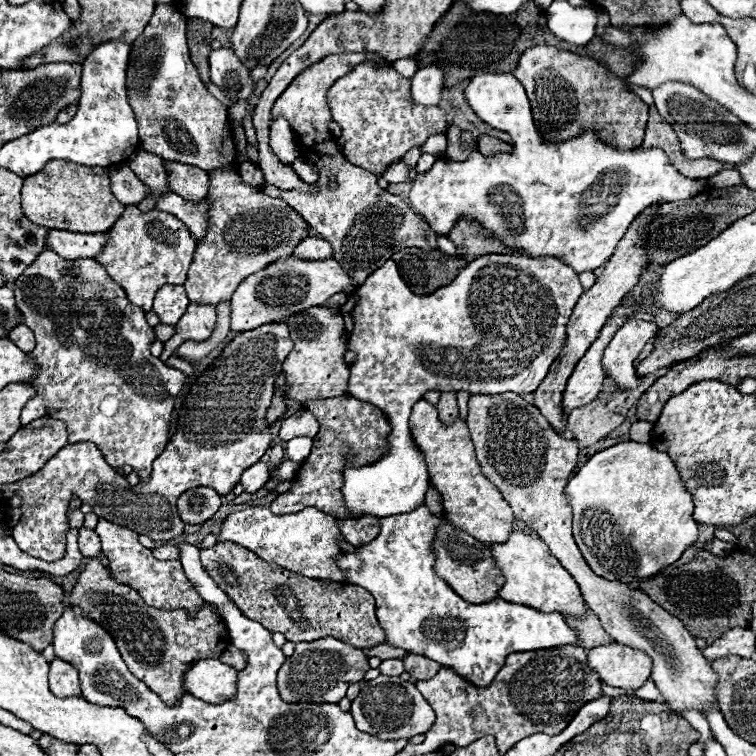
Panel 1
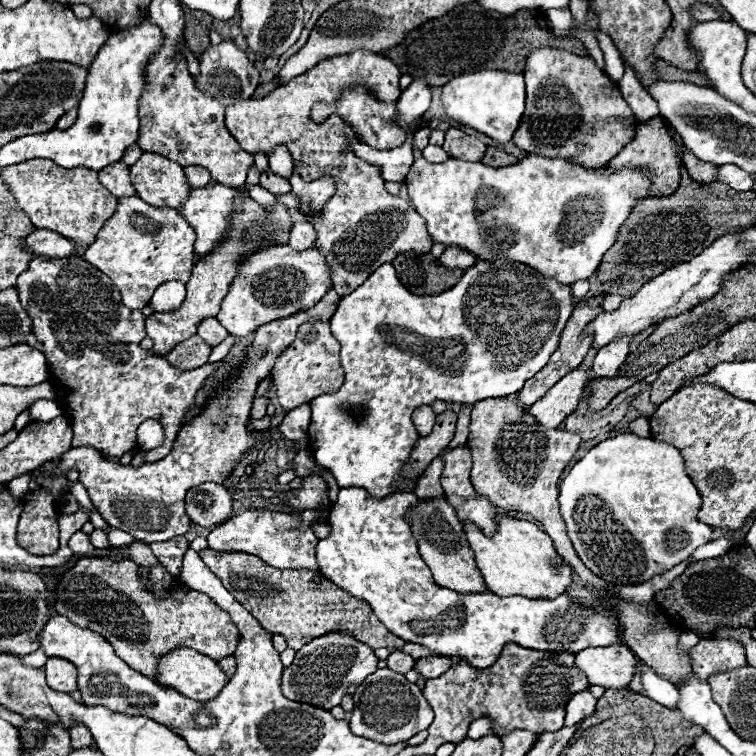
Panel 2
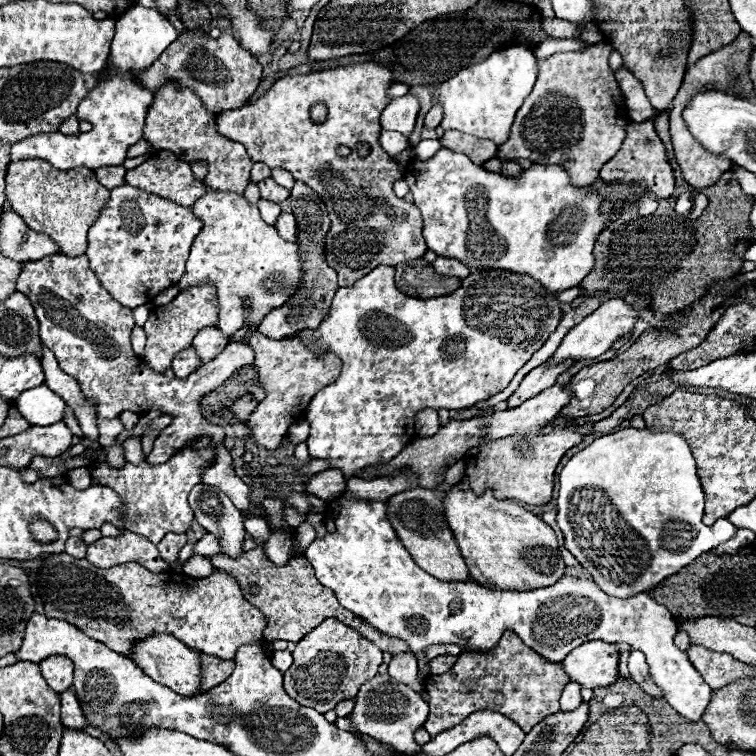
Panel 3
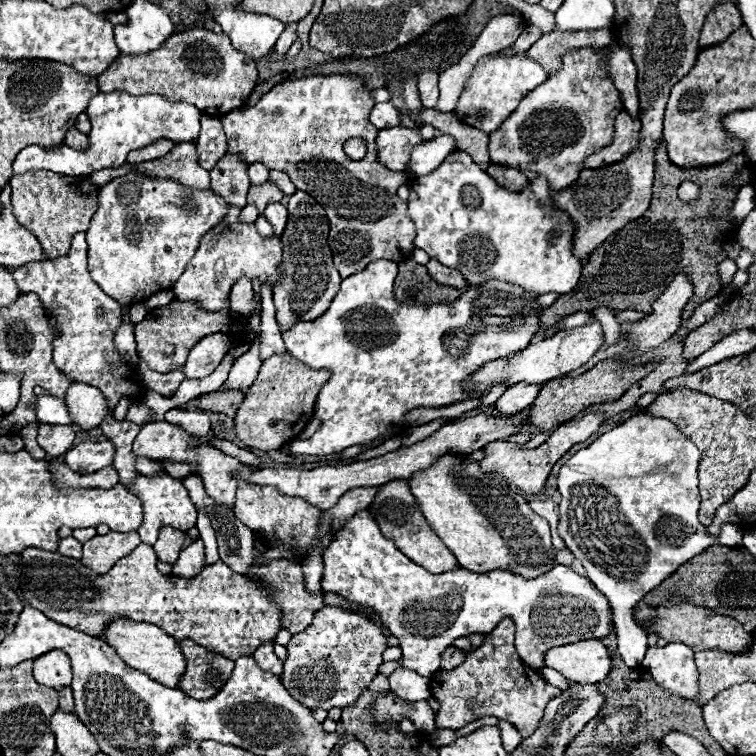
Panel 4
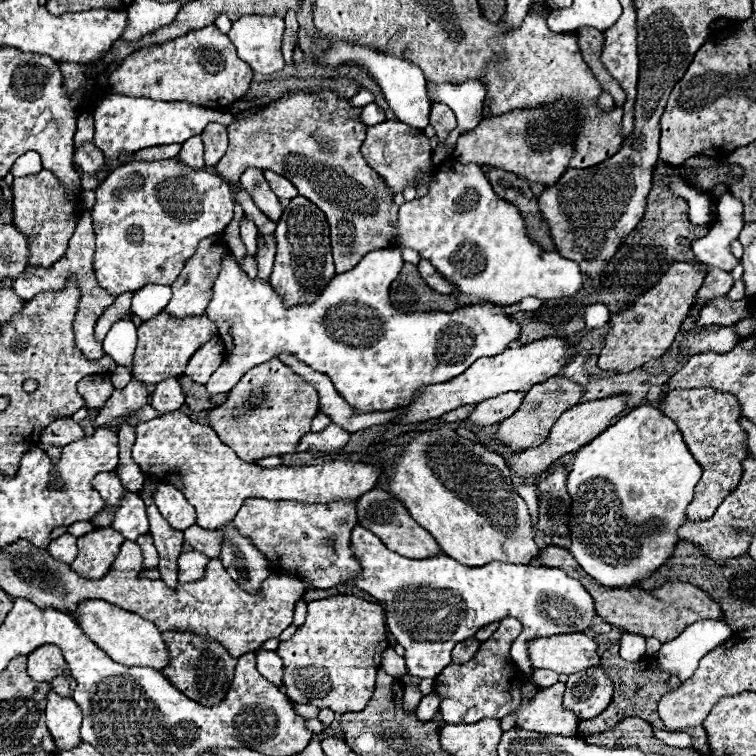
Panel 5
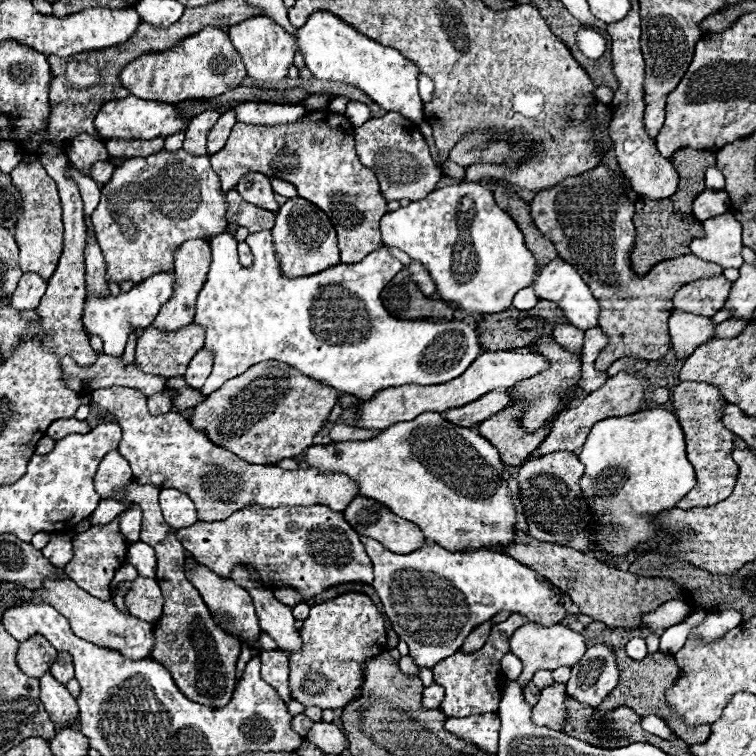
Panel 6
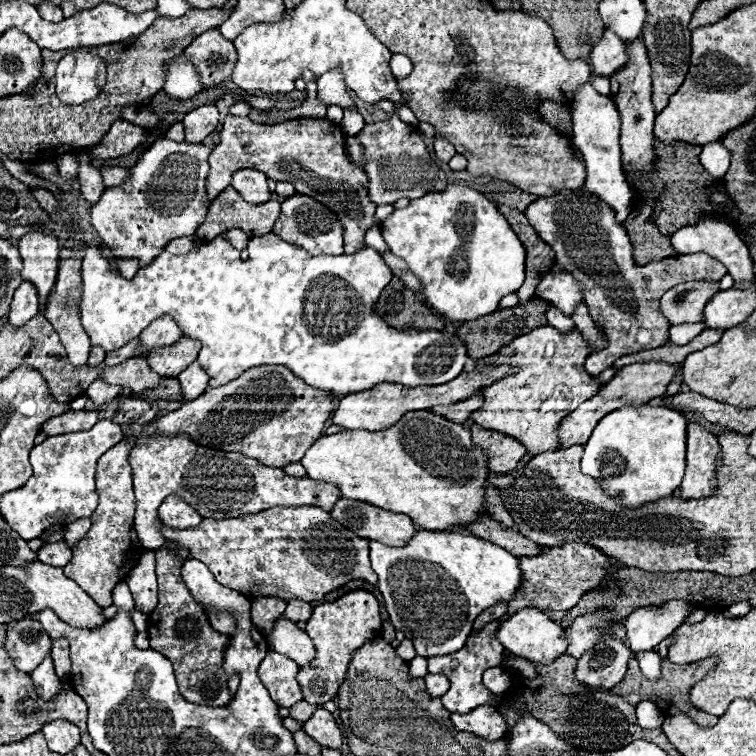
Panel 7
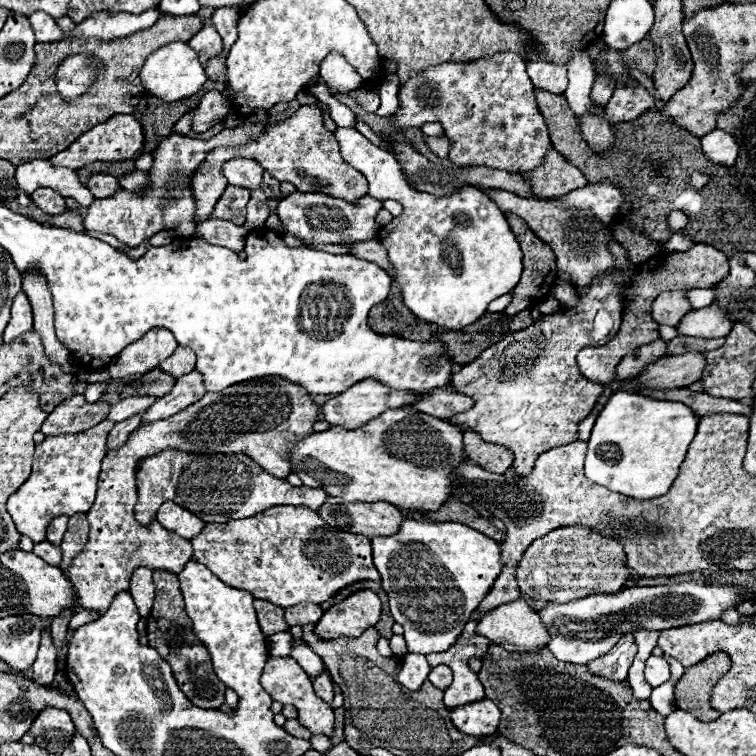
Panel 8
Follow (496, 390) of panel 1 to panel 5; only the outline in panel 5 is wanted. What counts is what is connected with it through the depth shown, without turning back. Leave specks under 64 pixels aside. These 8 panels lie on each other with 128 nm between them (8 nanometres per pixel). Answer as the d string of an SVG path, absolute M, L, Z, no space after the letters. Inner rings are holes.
M398 248L370 252L350 272L336 274L336 278L318 294L314 304L284 308L280 296L268 282L262 284L258 278L250 280L244 272L240 272L232 254L226 256L222 260L220 276L214 282L212 300L206 312L206 316L218 326L218 334L226 346L226 356L222 366L206 382L208 392L230 392L244 372L268 362L280 352L290 352L312 370L326 374L336 392L340 392L340 396L344 396L356 412L386 412L410 404L416 392L428 384L440 384L444 380L452 380L452 376L460 376L460 372L466 372L466 368L480 356L496 356L498 352L508 350L508 346L516 342L516 336L520 336L520 324L512 318L512 314L506 314L504 306L486 300L462 306L456 312L396 312L388 302L388 296L390 284L402 264L404 260ZM328 424L322 432L308 434L296 446L296 452L336 452L346 446L350 440L350 432L340 428L338 424Z

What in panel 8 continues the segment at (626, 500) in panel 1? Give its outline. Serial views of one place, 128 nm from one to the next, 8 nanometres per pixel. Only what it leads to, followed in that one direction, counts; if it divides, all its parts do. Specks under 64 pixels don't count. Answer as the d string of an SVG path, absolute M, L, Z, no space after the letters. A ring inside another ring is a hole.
M616 392L606 402L592 428L584 472L592 482L624 496L662 496L676 480L696 428L698 420L694 412L682 402L652 400L642 394ZM650 656L646 660L646 668L644 668L644 678L646 682L656 688L660 684L664 684L670 678L670 666L662 656Z

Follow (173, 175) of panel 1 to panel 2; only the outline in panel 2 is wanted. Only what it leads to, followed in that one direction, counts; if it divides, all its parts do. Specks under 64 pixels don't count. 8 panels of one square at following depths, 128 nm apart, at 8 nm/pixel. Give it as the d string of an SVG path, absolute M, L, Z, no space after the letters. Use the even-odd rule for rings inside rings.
M184 168L186 174L186 182L190 184L190 188L202 188L210 184L210 176L204 168Z

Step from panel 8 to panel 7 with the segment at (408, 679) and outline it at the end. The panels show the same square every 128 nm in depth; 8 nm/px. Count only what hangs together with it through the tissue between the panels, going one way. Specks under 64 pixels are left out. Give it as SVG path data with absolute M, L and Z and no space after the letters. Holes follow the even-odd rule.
M416 656L416 658L412 658L412 660L408 662L408 666L410 666L410 676L420 676L420 678L424 678L424 676L428 674L428 664L426 664L426 658Z

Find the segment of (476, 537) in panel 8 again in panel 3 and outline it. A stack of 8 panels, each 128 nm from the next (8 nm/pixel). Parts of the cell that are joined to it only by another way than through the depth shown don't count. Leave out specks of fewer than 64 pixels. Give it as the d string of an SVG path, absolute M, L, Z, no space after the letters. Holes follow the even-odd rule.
M340 496L332 500L324 512L326 528L328 532L320 538L316 538L304 552L304 558L310 560L310 564L316 570L316 578L320 584L330 588L340 604L360 618L364 618L368 624L372 624L376 630L396 636L408 642L408 648L418 658L418 669L424 675L429 674L428 660L424 658L424 648L430 644L460 644L464 650L472 652L490 652L500 636L510 630L518 636L526 646L536 650L540 656L544 656L550 662L560 662L564 656L590 640L602 640L612 644L628 644L630 648L636 648L644 652L650 674L656 684L664 690L664 698L668 704L686 720L702 720L712 688L702 680L698 670L690 664L686 652L678 650L674 646L676 636L676 620L664 608L662 604L656 604L650 598L648 592L640 592L632 598L616 598L608 596L598 588L594 580L576 580L570 576L564 576L554 586L548 588L536 588L530 592L498 592L486 586L480 586L476 582L460 582L460 584L448 584L440 582L434 576L426 574L410 556L410 552L404 548L404 544L398 540L396 530L392 528L388 520L388 504L386 500L348 500L346 496Z

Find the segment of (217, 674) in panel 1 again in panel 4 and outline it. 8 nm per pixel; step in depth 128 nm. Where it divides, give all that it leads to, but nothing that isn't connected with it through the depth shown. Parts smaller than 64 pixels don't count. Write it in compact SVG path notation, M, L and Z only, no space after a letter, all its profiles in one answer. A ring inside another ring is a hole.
M116 618L108 628L106 628L106 642L116 648L118 656L134 670L146 672L152 676L152 680L158 680L160 684L168 688L178 688L178 680L182 680L186 660L180 650L180 644L168 636L164 630L152 624L142 624L142 622L132 622L128 618Z

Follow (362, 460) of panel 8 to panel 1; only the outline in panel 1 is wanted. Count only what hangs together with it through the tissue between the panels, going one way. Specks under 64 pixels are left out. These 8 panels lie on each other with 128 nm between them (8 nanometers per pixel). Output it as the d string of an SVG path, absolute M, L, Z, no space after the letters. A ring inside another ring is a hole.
M512 530L508 542L490 546L496 564L506 576L506 584L500 590L500 598L512 604L528 604L538 608L538 612L560 612L562 616L584 616L586 604L580 594L576 580L560 566L560 562L550 554L548 546L538 538Z

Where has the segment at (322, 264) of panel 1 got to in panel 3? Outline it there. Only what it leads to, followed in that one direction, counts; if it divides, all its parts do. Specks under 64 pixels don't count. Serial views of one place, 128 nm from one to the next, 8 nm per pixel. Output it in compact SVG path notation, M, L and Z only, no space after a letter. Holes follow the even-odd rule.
M212 190L212 192L206 192L200 200L196 200L192 204L192 212L196 212L196 216L200 216L204 226L192 244L192 254L186 262L186 274L178 284L182 290L186 290L186 288L196 286L196 284L206 284L206 280L208 280L218 288L220 318L218 318L216 326L226 336L236 334L244 326L248 326L248 328L258 326L270 310L280 308L282 304L288 302L288 298L294 296L294 292L300 288L300 282L304 278L298 244L286 242L284 238L280 238L276 228L266 224L260 218L258 206L252 206L238 192L214 192ZM244 300L250 300L250 310L246 310Z

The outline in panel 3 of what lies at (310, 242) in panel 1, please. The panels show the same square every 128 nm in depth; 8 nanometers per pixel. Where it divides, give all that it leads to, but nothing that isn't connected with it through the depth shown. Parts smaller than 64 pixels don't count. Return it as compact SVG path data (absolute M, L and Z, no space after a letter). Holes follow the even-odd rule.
M280 214L274 226L276 226L278 234L284 236L284 240L298 242L298 224L296 224L296 218L292 214Z

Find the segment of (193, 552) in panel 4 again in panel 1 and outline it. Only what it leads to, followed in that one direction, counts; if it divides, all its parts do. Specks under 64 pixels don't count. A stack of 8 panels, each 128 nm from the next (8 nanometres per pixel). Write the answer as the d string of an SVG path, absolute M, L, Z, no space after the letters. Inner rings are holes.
M264 506L232 512L222 524L220 540L242 544L244 548L256 552L262 560L276 562L278 566L298 572L306 578L346 584L344 572L340 572L334 560L336 552L342 550L340 542L344 542L344 536L336 520L320 512L318 508L304 508L296 514L286 514L286 516L276 516L270 512L270 508L264 508Z

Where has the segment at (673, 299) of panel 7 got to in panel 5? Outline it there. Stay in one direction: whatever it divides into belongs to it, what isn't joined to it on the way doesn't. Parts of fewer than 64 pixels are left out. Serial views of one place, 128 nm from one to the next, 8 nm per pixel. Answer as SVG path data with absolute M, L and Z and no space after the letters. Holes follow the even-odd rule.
M712 268L704 278L704 284L698 290L696 300L704 300L704 304L706 304L708 300L712 300L716 296L728 294L732 284L734 284L734 278L730 272L724 272L722 268Z

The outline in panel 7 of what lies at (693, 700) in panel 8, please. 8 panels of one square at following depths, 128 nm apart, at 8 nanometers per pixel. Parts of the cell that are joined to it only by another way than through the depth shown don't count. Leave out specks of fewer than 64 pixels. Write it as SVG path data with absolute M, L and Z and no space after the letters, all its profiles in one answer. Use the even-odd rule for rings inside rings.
M632 658L632 660L628 662L628 672L626 672L624 680L622 680L616 688L612 688L610 692L616 694L616 696L622 696L622 698L628 700L632 706L634 706L636 702L640 702L640 700L652 700L652 702L658 704L658 708L660 708L660 712L662 712L664 716L686 714L686 716L692 718L692 722L700 724L702 728L712 728L712 726L716 724L718 716L712 716L712 714L706 714L706 712L700 712L700 710L692 708L690 702L688 702L688 692L690 692L690 688L692 688L698 680L702 680L704 674L708 674L708 672L714 668L714 664L716 664L716 658L708 658L708 660L700 660L700 662L692 662L692 664L684 664L684 666L680 666L680 664L672 664L668 658L662 658L660 680L648 680L648 678L642 676L638 662Z

